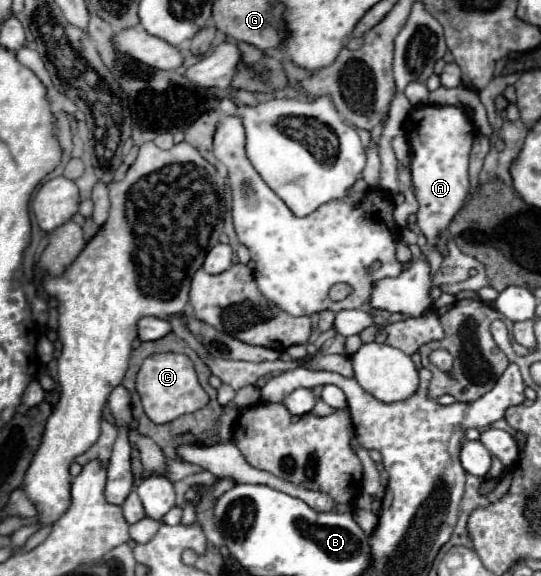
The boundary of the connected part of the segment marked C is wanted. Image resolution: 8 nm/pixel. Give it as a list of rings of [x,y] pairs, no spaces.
[[[155,353],[149,355],[137,375],[137,391],[141,395],[141,403],[145,409],[145,415],[153,423],[169,423],[181,415],[193,413],[207,405],[209,397],[203,391],[203,387],[197,381],[195,367],[187,355],[179,353]]]

